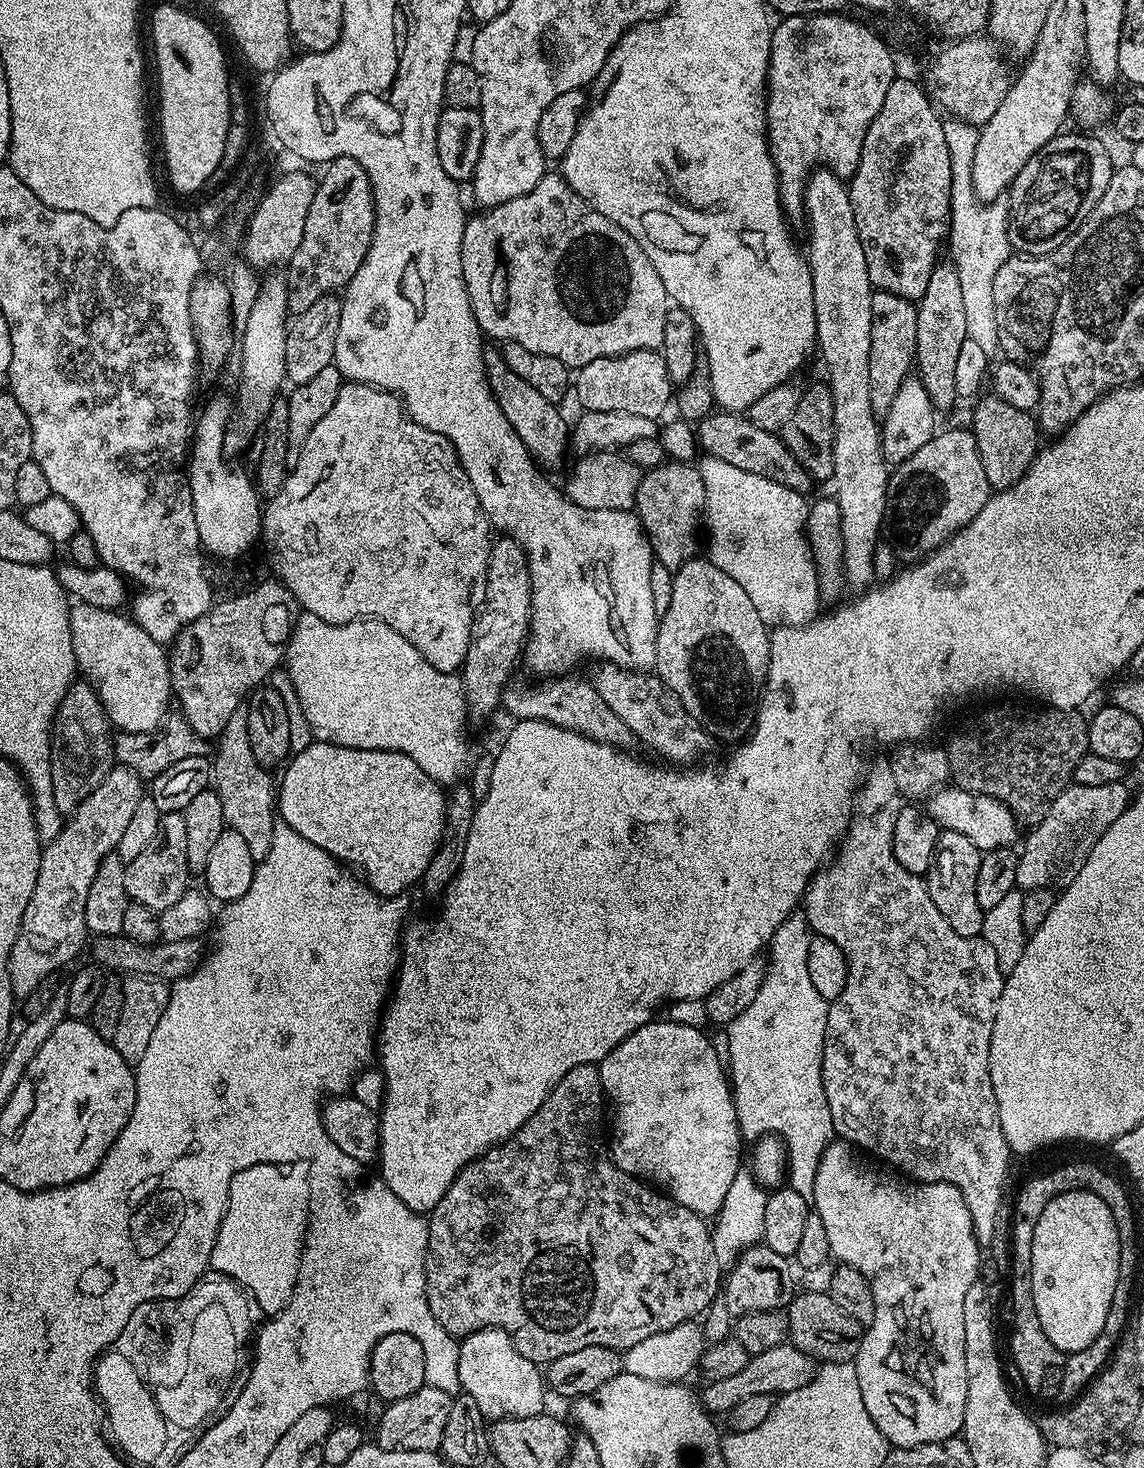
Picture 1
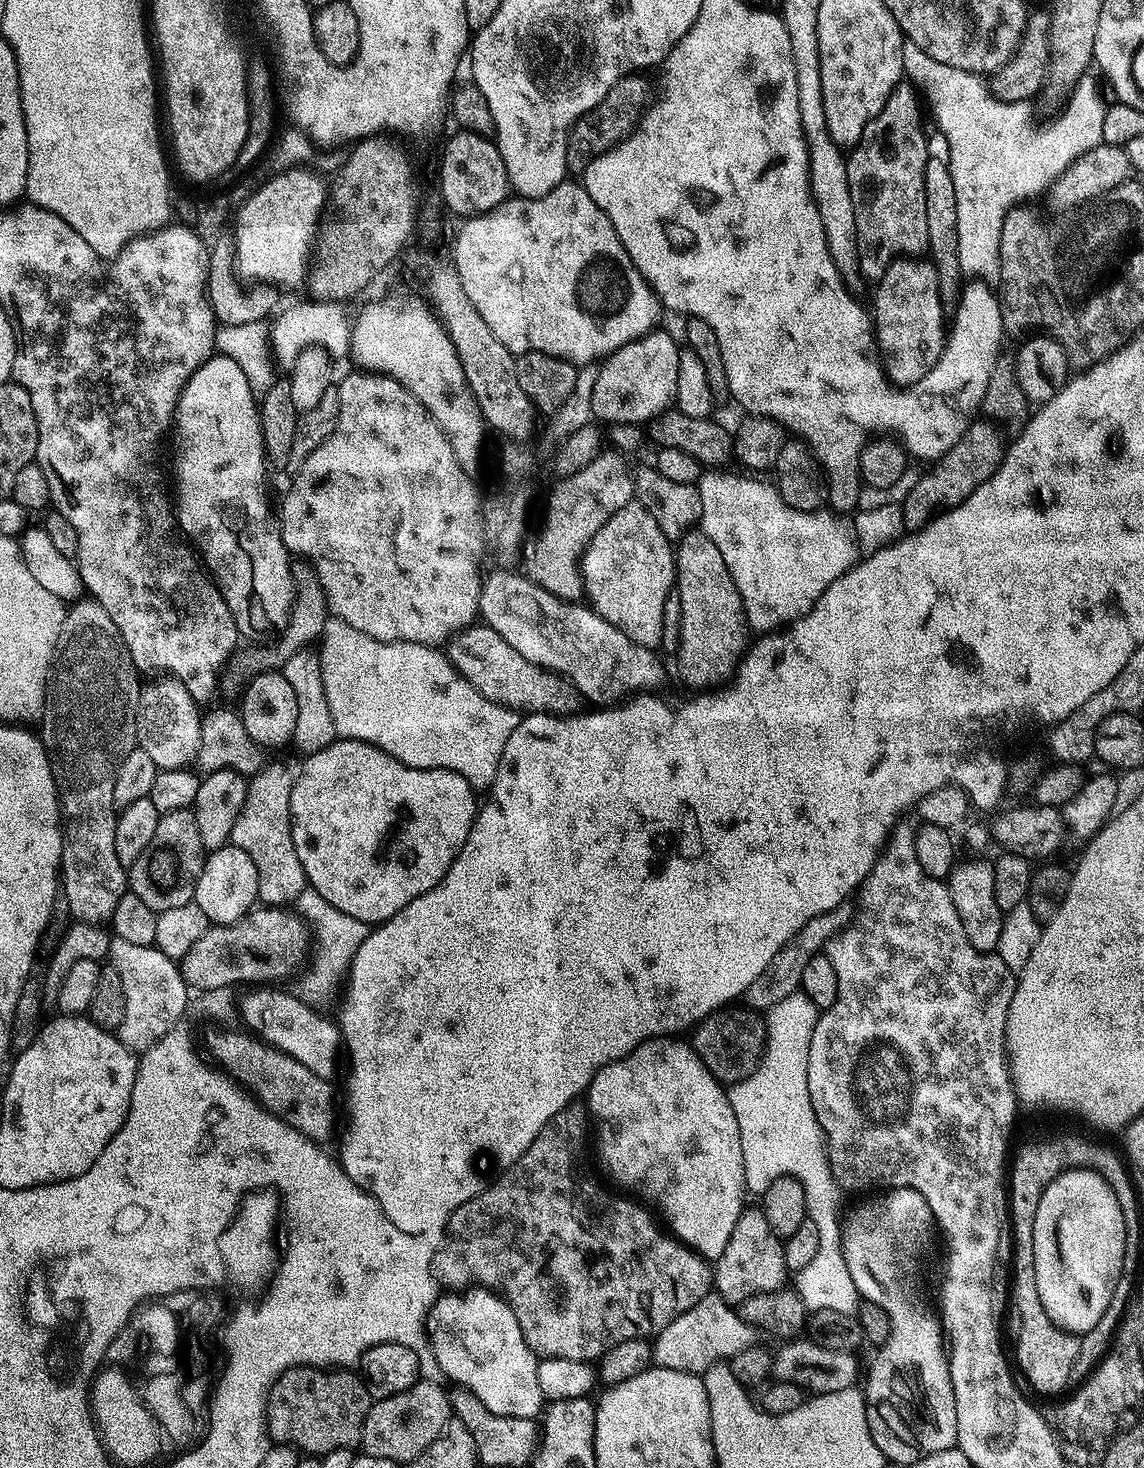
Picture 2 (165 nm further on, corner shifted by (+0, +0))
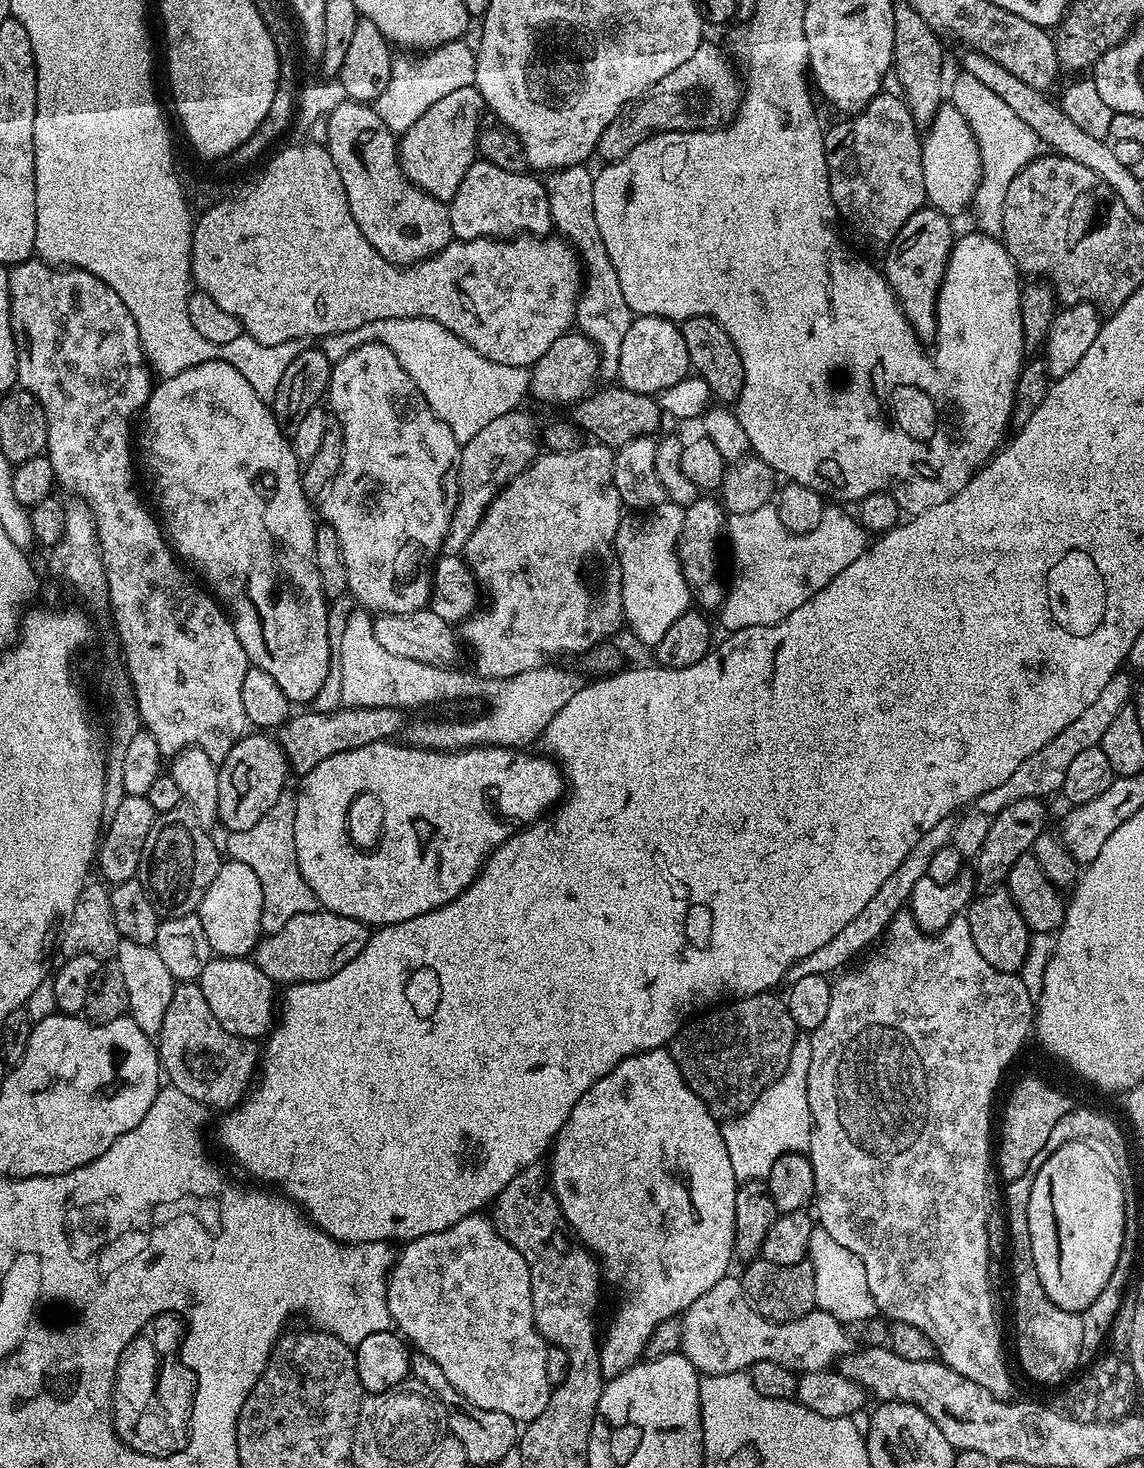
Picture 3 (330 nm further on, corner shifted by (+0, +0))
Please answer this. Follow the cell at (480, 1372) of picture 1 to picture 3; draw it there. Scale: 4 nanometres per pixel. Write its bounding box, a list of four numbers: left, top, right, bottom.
[388,1214,554,1422]

